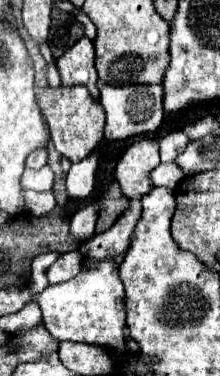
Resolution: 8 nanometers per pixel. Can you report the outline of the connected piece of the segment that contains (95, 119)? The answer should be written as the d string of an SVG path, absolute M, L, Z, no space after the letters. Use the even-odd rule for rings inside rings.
M39 88L37 90L39 106L47 118L51 142L55 150L69 158L71 162L79 162L91 154L91 150L103 140L103 124L105 124L105 112L101 104L97 104L87 88Z

